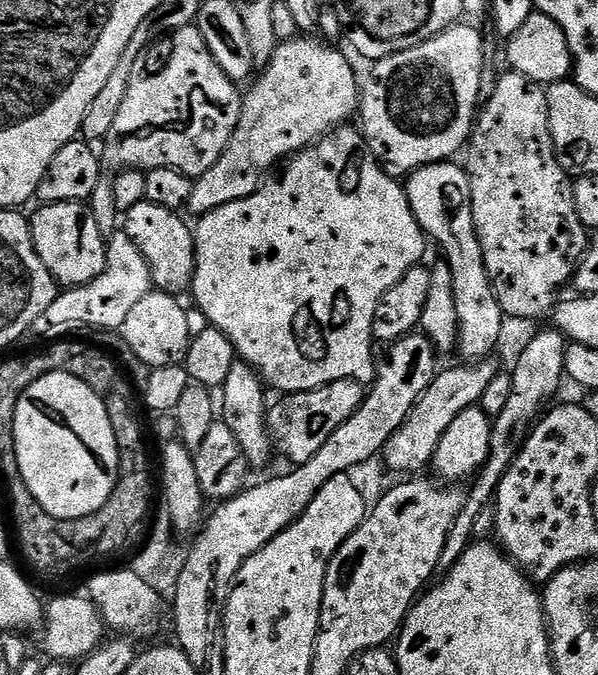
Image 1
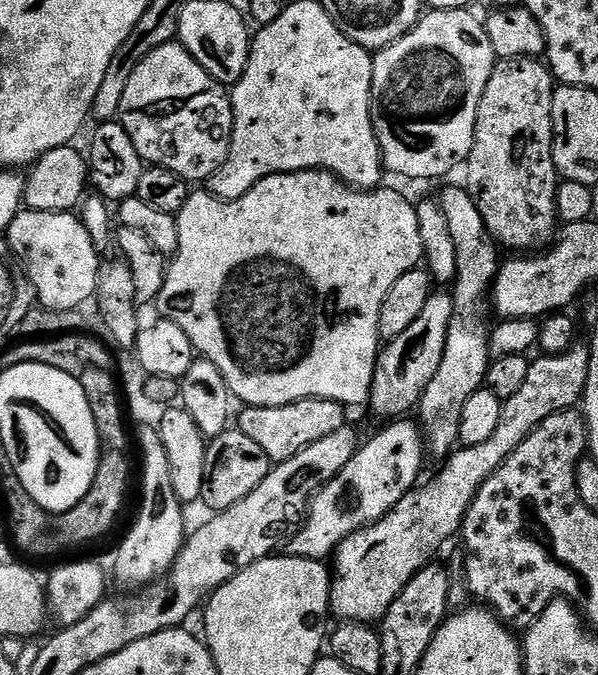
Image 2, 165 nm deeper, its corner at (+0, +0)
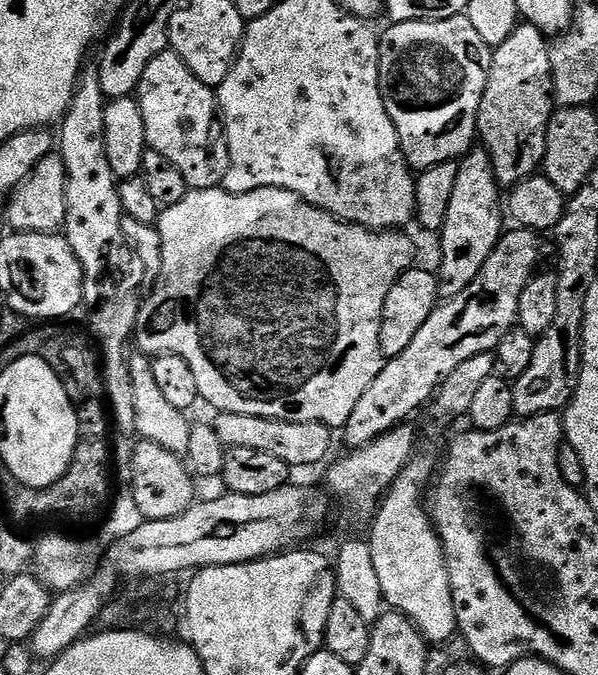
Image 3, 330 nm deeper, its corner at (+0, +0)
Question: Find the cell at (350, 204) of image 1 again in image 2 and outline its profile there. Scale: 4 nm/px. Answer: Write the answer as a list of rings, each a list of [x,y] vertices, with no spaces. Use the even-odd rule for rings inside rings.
[[[311,168],[305,172],[283,172],[282,174],[274,174],[270,178],[262,178],[262,182],[258,182],[246,195],[237,200],[219,200],[218,197],[213,196],[207,190],[201,190],[201,192],[193,191],[188,197],[186,206],[182,206],[182,210],[176,213],[175,218],[178,226],[178,250],[171,257],[164,273],[164,285],[158,297],[158,305],[160,304],[159,315],[165,320],[176,323],[177,326],[182,326],[182,330],[186,330],[186,338],[190,338],[192,347],[196,349],[197,353],[203,359],[214,362],[214,366],[218,366],[218,370],[222,370],[222,378],[226,378],[226,386],[232,391],[233,397],[241,405],[249,408],[254,406],[286,406],[290,402],[309,400],[310,398],[322,398],[323,400],[338,402],[345,406],[351,406],[351,404],[367,405],[368,395],[372,393],[372,379],[376,369],[376,357],[379,356],[382,347],[380,331],[378,330],[378,318],[382,314],[382,302],[386,302],[386,294],[390,294],[391,288],[394,287],[394,282],[398,282],[398,278],[402,278],[402,274],[421,267],[424,258],[422,234],[418,234],[418,214],[416,213],[416,204],[413,201],[408,201],[402,193],[395,192],[394,189],[387,188],[387,186],[371,190],[352,188],[345,180],[339,180],[332,172],[323,172],[320,168]]]

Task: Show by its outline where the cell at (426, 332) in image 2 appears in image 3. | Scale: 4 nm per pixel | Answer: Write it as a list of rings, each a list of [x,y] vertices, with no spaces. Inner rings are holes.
[[[473,147],[471,152],[458,161],[458,178],[454,178],[454,191],[450,197],[450,206],[446,210],[446,222],[440,227],[440,295],[447,298],[462,294],[478,270],[486,266],[486,258],[500,243],[505,231],[506,212],[502,207],[502,186],[496,181],[494,166],[483,147]],[[501,192],[501,196],[500,196]]]

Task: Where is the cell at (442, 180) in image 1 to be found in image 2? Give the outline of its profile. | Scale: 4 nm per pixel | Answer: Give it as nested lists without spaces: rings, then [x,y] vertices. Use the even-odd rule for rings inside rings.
[[[467,187],[448,188],[444,193],[439,193],[438,199],[446,214],[446,223],[450,225],[450,234],[454,237],[454,250],[458,250],[458,270],[450,290],[454,314],[446,338],[446,350],[442,354],[442,366],[438,366],[438,374],[430,378],[430,386],[426,386],[424,397],[420,399],[418,423],[427,451],[444,458],[460,444],[462,406],[470,402],[479,388],[485,387],[488,379],[490,324],[480,320],[480,311],[484,304],[486,308],[489,303],[502,256],[499,256],[498,245],[482,222],[482,214],[478,214],[478,206]]]

